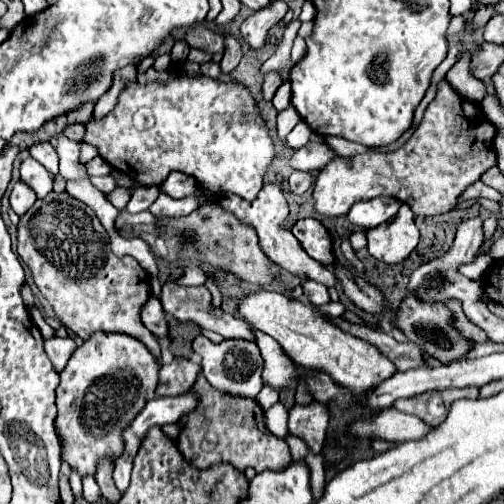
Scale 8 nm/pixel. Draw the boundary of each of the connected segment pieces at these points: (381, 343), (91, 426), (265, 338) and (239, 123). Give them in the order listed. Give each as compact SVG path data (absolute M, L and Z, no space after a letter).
M332 319L332 323L342 327L344 331L350 331L352 335L372 343L374 347L378 347L378 351L382 355L386 355L398 367L398 371L408 371L408 369L416 369L416 367L424 365L424 355L422 355L420 347L416 347L416 343L412 343L412 341L398 343L398 341L394 341L394 337L390 337L384 331L368 329L364 325L352 325L344 319Z
M92 333L90 339L74 351L72 359L60 375L60 385L56 389L56 431L64 435L62 459L66 459L70 467L74 467L80 475L94 475L100 459L118 459L124 453L122 431L132 421L132 415L140 413L144 403L148 403L154 397L158 385L158 369L160 363L148 351L148 347L144 347L144 343L140 343L132 335L124 333Z
M250 327L250 331L256 335L256 345L260 347L264 357L264 373L262 373L264 383L282 391L286 385L292 383L296 365L292 363L292 359L288 359L288 355L282 351L276 339L272 339L270 335L264 335L262 331L256 331L254 327Z
M172 73L170 79L140 85L138 81L128 81L118 97L116 107L102 119L88 119L84 125L86 133L82 143L94 145L98 155L114 169L126 173L134 183L144 187L160 187L168 173L180 171L196 179L198 189L210 199L218 201L222 195L238 195L246 201L256 199L260 187L264 185L264 173L268 165L276 159L268 127L260 115L260 107L250 91L236 81L218 81L204 75L190 77L186 73Z

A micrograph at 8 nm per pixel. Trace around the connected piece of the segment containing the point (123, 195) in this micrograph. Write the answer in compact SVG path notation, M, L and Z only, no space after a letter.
M134 185L132 189L120 189L120 187L118 187L118 189L114 189L112 193L108 193L106 199L108 199L118 211L122 211L122 209L126 209L126 205L128 205L134 189L136 189L136 185Z

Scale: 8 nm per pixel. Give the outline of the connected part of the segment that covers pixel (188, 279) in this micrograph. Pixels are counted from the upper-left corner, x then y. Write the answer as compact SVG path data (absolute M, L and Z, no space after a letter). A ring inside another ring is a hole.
M186 265L184 275L180 279L180 285L204 285L206 275L200 265Z

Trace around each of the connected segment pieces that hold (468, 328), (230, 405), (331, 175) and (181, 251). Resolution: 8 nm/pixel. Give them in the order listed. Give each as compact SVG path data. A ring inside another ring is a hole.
M451 299L446 302L446 305L452 311L452 326L458 329L472 345L488 340L486 333L468 320L458 300Z
M198 375L192 391L200 395L200 403L196 405L196 411L190 411L182 421L178 421L182 429L176 447L184 461L198 469L208 469L216 463L232 463L240 471L252 467L256 473L282 471L288 467L288 463L292 463L288 443L280 437L274 437L266 429L264 409L254 399L216 391L210 383L206 383L204 375Z
M442 79L436 87L436 97L424 111L422 123L402 147L392 153L372 151L356 157L334 157L320 171L312 193L316 211L332 217L348 215L352 203L382 195L406 203L414 215L448 213L464 189L496 165L494 137L496 127L484 117L480 105L458 95Z
M218 203L214 205L202 205L188 217L176 217L176 219L156 219L150 211L142 211L138 215L130 215L128 211L118 213L116 231L122 237L138 237L148 243L152 253L164 261L178 263L178 261L200 261L208 263L216 269L226 269L236 273L240 279L268 285L276 277L272 275L272 261L262 253L256 231L252 227L240 223L236 215L230 215L230 211L224 211Z

